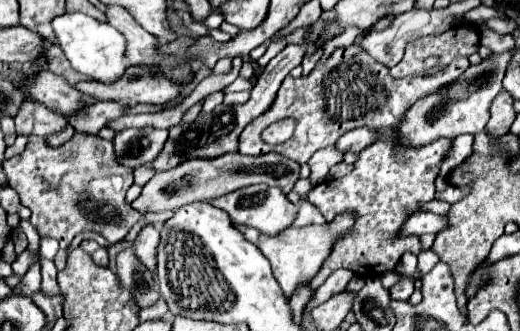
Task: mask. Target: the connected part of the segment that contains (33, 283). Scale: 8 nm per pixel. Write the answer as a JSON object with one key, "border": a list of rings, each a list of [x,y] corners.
{"border":[[[32,262],[32,266],[28,268],[28,272],[24,274],[22,286],[18,286],[16,292],[30,296],[30,294],[36,292],[38,288],[40,288],[40,264],[38,264],[38,262]]]}

